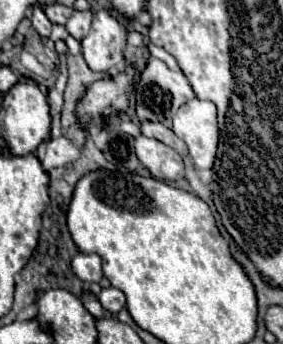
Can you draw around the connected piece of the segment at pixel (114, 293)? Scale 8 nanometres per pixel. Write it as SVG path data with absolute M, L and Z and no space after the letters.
M103 288L97 298L109 314L117 314L125 306L125 294L117 288Z

